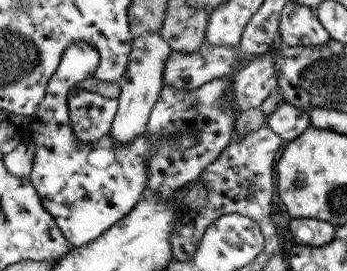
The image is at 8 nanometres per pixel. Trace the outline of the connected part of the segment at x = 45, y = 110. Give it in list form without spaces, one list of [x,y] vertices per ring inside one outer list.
[[[86,41],[72,43],[64,52],[57,71],[50,77],[45,99],[37,111],[24,120],[35,142],[29,178],[45,208],[55,217],[59,230],[73,247],[97,240],[143,198],[148,189],[148,157],[154,149],[147,129],[126,146],[116,144],[110,134],[87,143],[76,138],[70,121],[68,93],[79,81],[93,78],[99,64],[100,55],[96,47]]]

